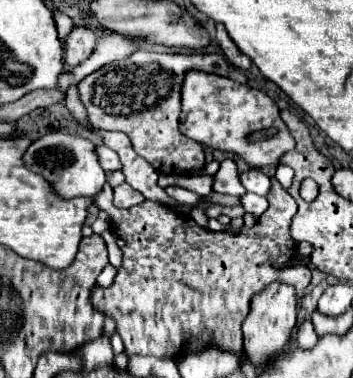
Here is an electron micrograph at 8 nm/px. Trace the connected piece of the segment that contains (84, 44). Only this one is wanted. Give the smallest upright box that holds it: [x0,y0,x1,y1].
[66,27,96,67]

